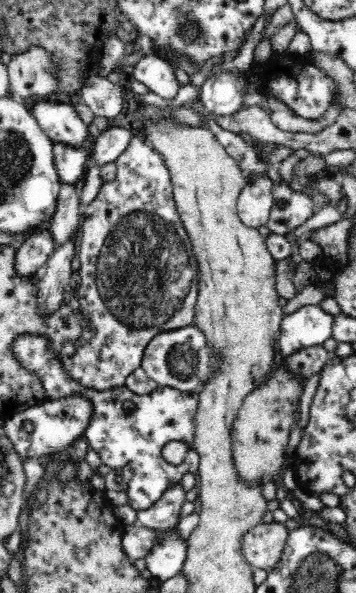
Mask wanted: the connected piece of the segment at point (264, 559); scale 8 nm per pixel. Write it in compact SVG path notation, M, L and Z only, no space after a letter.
M278 522L258 524L244 534L241 549L246 562L253 569L270 571L276 568L289 536L289 531Z

